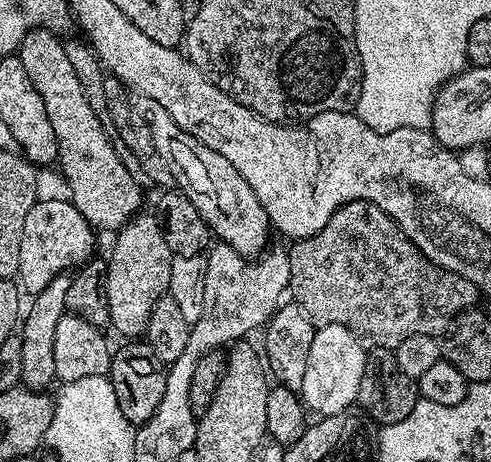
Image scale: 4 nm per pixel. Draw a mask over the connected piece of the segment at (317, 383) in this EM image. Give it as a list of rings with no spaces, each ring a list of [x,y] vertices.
[[[341,325],[319,326],[314,343],[310,343],[310,356],[306,358],[306,371],[298,391],[305,406],[320,417],[338,415],[344,409],[353,408],[365,363],[366,345],[355,333]]]

